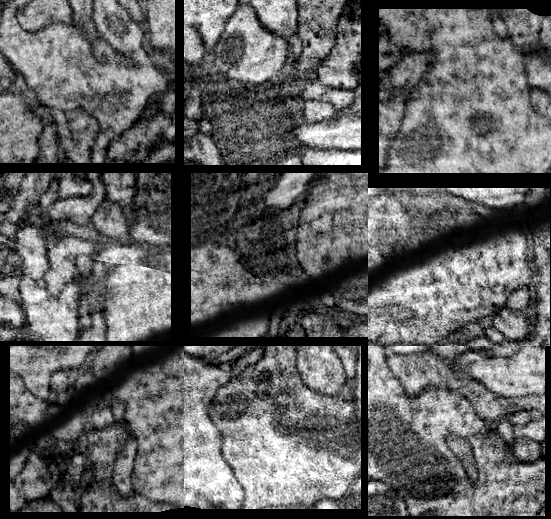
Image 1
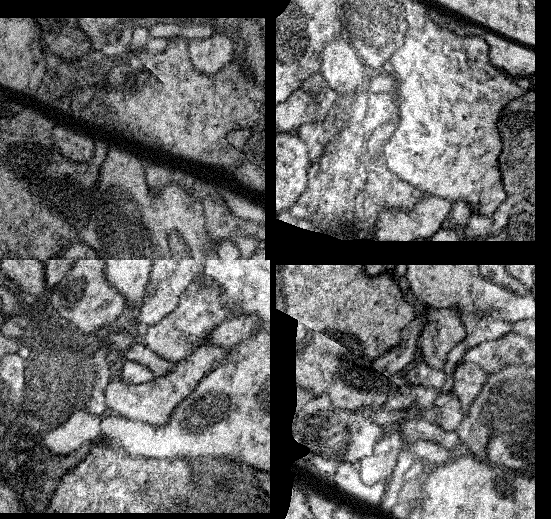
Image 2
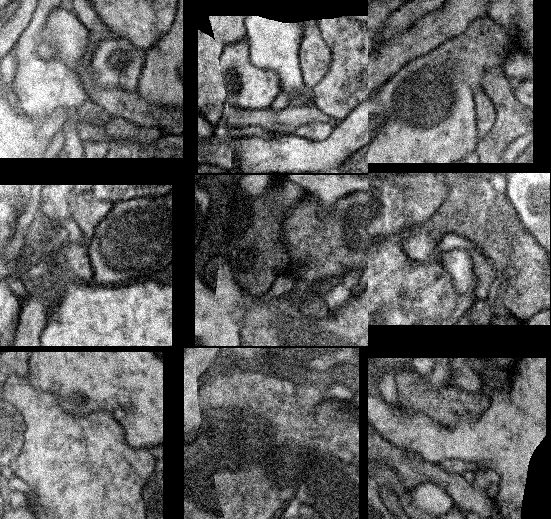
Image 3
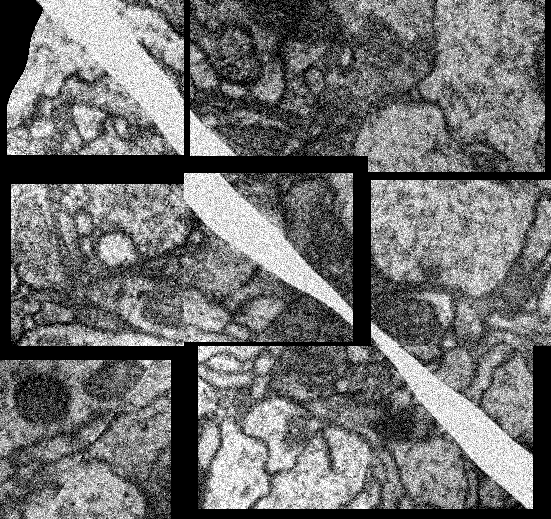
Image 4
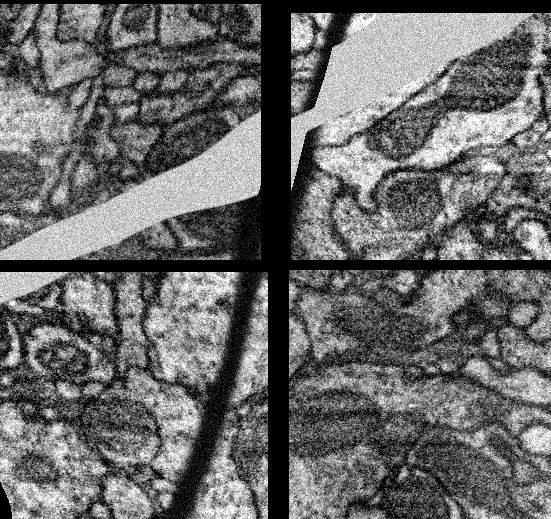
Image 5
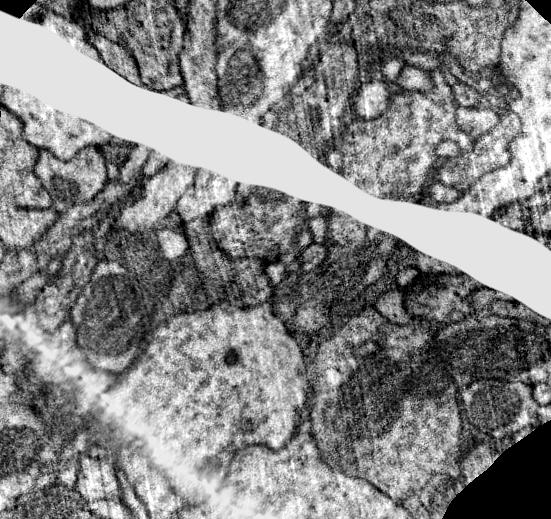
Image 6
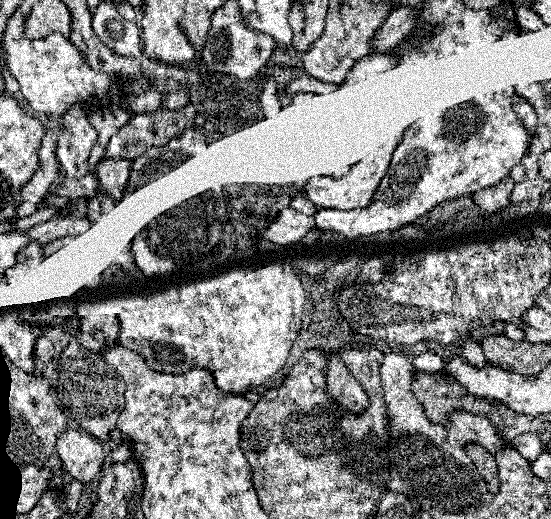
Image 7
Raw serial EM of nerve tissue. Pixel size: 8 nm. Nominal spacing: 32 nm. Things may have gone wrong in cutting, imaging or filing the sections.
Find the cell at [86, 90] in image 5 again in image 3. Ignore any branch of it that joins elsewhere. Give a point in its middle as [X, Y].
[53, 126]

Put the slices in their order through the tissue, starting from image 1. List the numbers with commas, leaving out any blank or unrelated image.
1, 2, 7, 4, 6, 3, 5

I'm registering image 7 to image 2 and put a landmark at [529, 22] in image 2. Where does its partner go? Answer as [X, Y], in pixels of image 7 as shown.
[244, 315]

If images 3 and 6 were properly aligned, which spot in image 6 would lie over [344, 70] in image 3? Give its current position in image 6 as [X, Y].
[146, 51]

